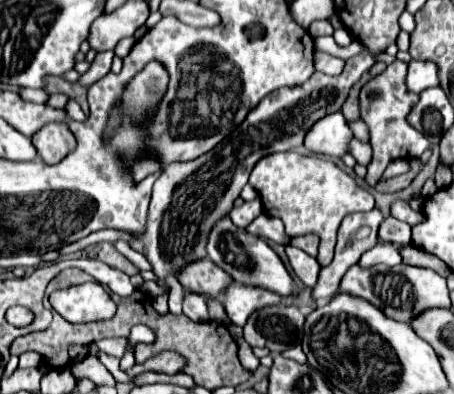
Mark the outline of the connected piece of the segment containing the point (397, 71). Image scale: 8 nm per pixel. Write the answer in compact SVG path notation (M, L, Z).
M394 61L380 75L372 77L360 89L360 101L358 101L360 103L360 117L368 125L370 145L372 145L372 161L370 161L366 177L364 177L368 187L374 187L380 181L380 177L382 177L382 173L390 161L420 157L426 149L430 149L428 139L406 123L406 115L410 113L410 109L418 101L418 95L410 93L406 89L406 83L404 83L406 71L408 71L406 63Z

